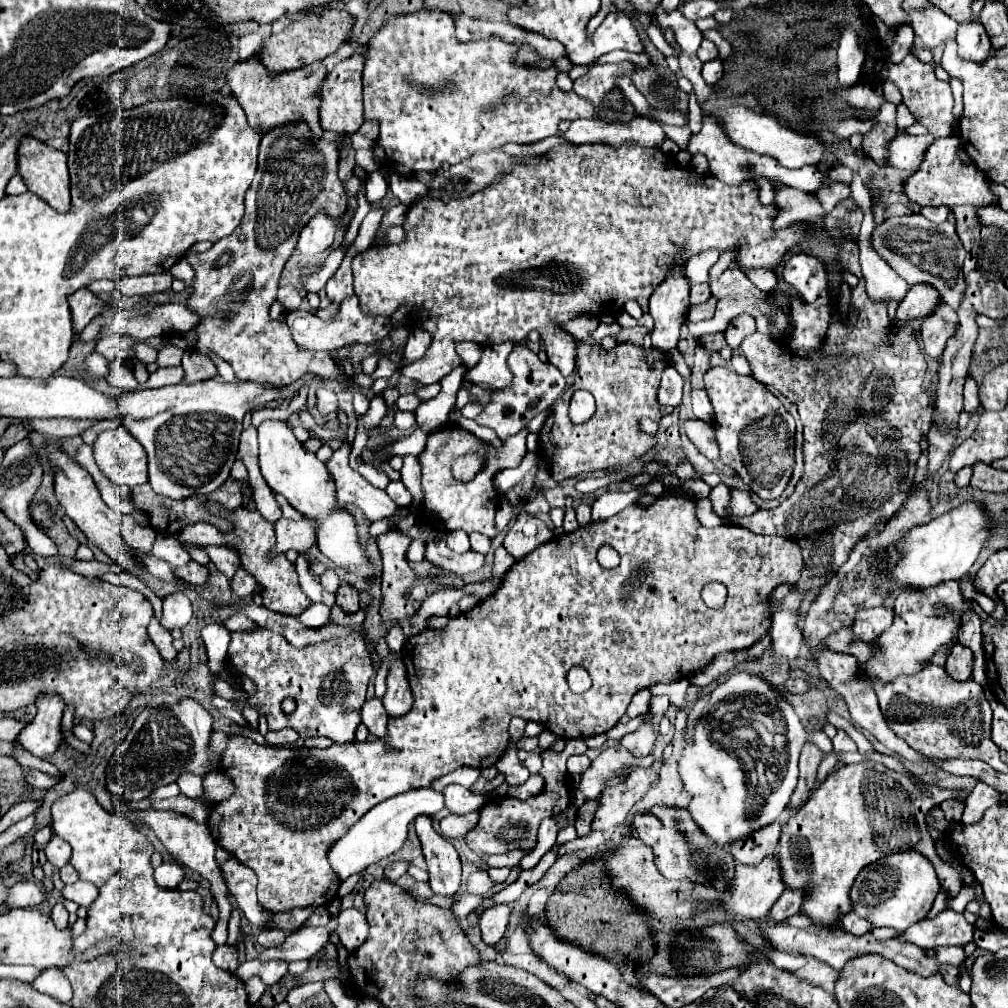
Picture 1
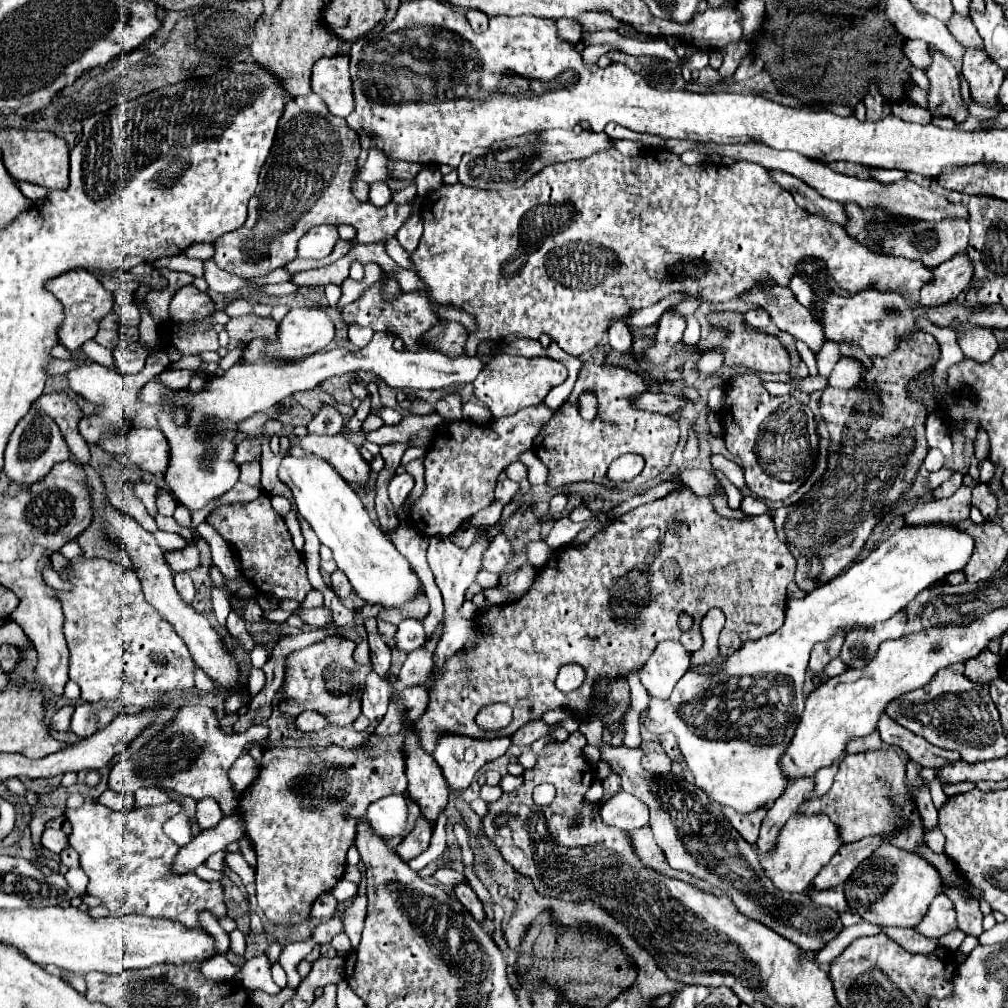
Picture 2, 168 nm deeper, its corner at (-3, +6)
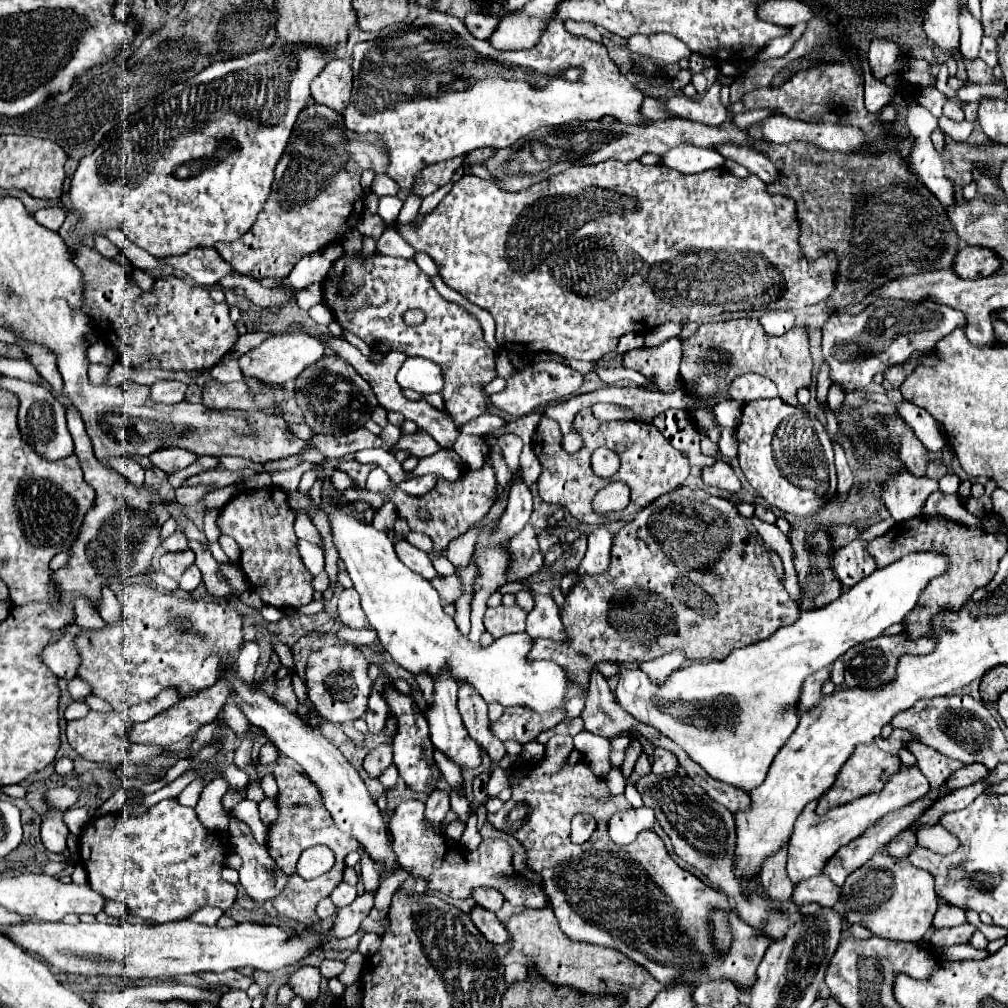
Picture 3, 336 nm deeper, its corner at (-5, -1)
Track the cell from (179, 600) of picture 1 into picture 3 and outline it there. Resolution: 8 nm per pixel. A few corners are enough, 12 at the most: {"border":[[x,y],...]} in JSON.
{"border":[[195,564],[183,572],[179,580],[187,592],[203,582],[203,574]]}

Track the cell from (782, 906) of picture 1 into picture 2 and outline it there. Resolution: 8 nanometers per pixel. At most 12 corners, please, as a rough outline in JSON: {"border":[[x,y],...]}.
{"border":[[885,837],[841,845],[807,889],[843,885]]}

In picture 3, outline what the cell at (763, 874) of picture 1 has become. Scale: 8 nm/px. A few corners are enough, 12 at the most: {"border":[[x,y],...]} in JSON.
{"border":[[903,766],[883,792],[815,814],[807,804],[787,848],[793,884],[885,814],[925,796],[917,766]]}

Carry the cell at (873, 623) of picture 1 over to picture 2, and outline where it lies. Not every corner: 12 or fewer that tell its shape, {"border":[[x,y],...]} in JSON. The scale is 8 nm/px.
{"border":[[905,611],[855,627],[845,635],[841,659],[863,667],[881,641],[903,637]]}

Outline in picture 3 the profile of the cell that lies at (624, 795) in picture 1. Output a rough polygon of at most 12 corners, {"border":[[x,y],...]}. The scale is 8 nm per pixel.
{"border":[[655,748],[653,772],[663,774],[679,766],[669,750]]}

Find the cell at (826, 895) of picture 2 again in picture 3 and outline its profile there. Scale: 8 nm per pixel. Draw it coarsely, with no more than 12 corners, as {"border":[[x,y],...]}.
{"border":[[813,876],[793,886],[795,904],[835,906],[841,888],[827,876]]}

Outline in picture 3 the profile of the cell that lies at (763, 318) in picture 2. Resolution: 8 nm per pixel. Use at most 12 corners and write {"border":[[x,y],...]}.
{"border":[[791,310],[765,312],[759,318],[767,334],[785,334],[795,326]]}

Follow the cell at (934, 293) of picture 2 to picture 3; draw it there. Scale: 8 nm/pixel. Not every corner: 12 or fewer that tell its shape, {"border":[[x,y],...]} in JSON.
{"border":[[963,246],[953,264],[967,280],[991,276],[1001,268],[997,254]]}

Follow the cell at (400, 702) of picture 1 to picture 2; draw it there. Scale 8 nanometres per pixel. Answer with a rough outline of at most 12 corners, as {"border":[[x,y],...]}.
{"border":[[407,687],[399,693],[377,735],[401,733],[405,723],[417,721],[427,707],[425,687]]}

